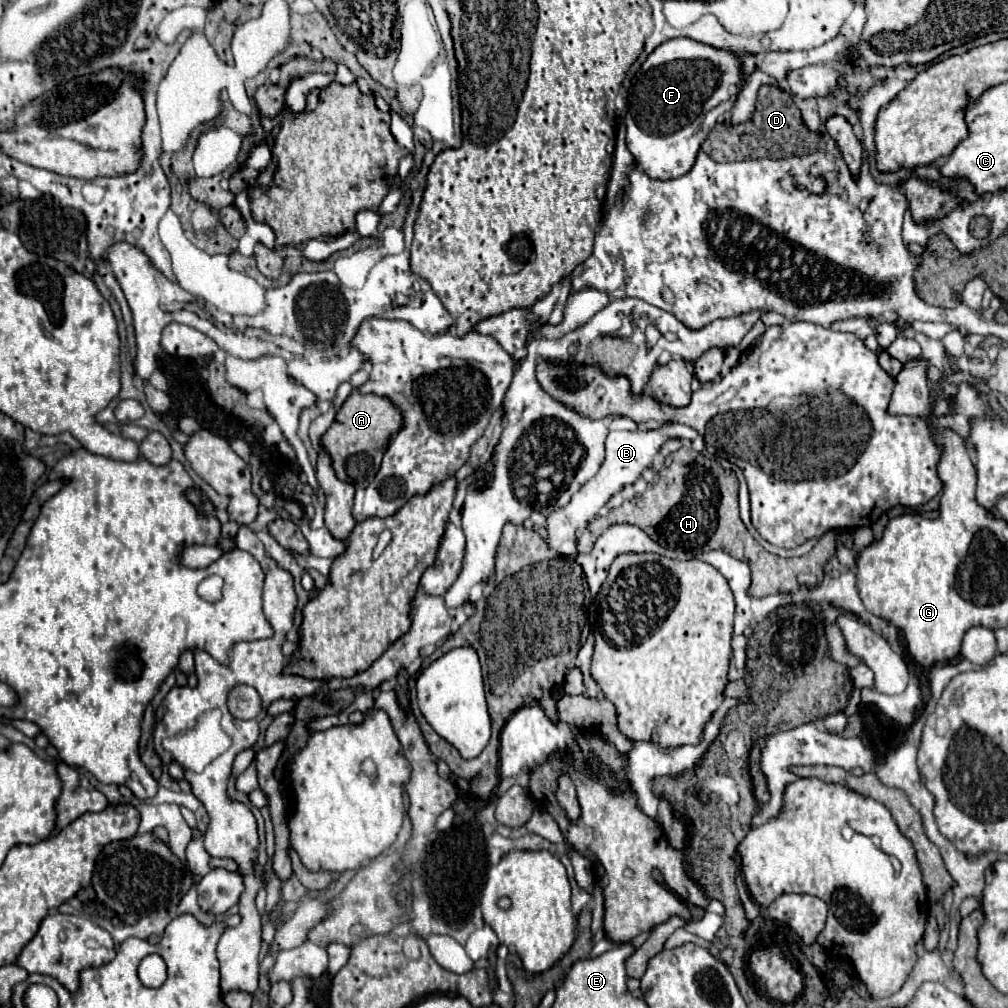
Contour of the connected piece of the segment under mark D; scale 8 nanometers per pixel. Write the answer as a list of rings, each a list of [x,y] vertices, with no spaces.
[[[762,86],[758,92],[758,104],[752,120],[736,126],[718,126],[714,128],[702,144],[702,150],[716,162],[732,162],[744,158],[792,158],[806,156],[822,150],[822,138],[816,132],[810,132],[804,120],[800,118],[798,106],[792,102],[792,96],[778,86]]]

